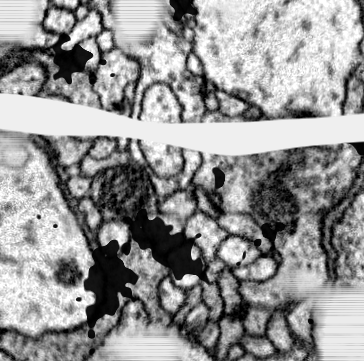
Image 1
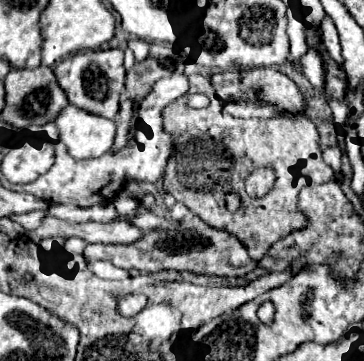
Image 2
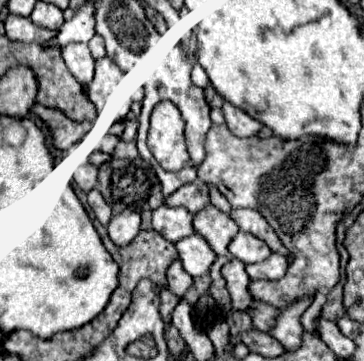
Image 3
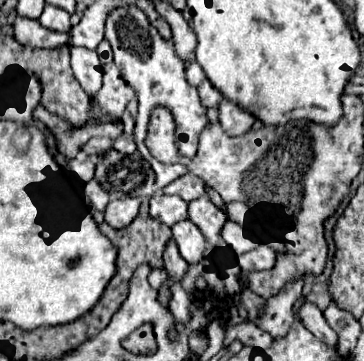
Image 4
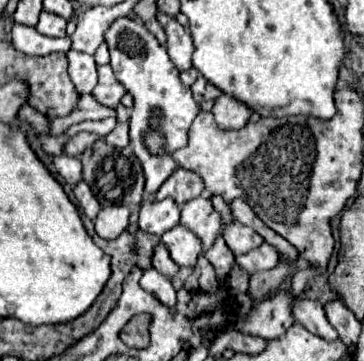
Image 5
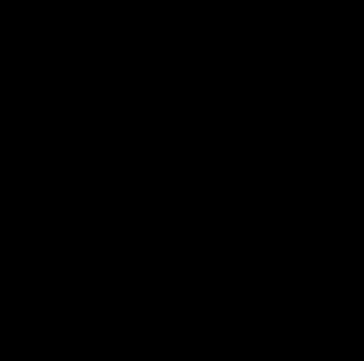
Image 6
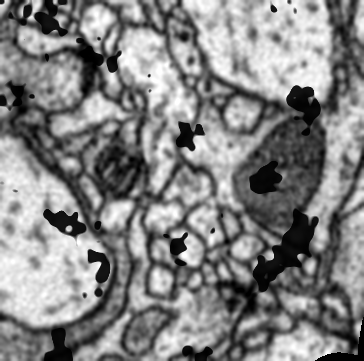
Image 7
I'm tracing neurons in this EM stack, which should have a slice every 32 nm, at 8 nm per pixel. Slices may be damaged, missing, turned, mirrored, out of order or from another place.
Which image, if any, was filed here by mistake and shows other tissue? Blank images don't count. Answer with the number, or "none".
2

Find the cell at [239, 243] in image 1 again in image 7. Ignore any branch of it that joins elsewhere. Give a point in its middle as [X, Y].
[247, 246]

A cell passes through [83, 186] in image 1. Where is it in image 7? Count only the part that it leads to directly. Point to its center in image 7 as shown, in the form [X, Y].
[72, 165]

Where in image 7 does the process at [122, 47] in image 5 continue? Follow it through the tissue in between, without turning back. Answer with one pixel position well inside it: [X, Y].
[146, 65]

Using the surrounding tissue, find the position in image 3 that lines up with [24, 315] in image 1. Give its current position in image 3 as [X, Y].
[38, 315]

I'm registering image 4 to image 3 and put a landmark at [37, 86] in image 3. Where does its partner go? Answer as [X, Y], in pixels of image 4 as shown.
[44, 90]

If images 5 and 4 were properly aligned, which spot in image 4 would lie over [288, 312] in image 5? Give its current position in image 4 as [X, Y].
[290, 310]

